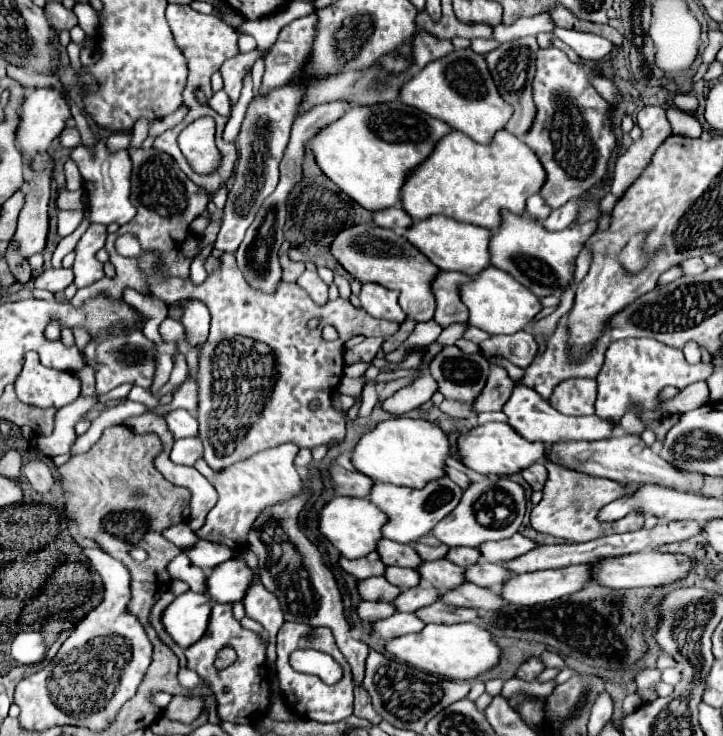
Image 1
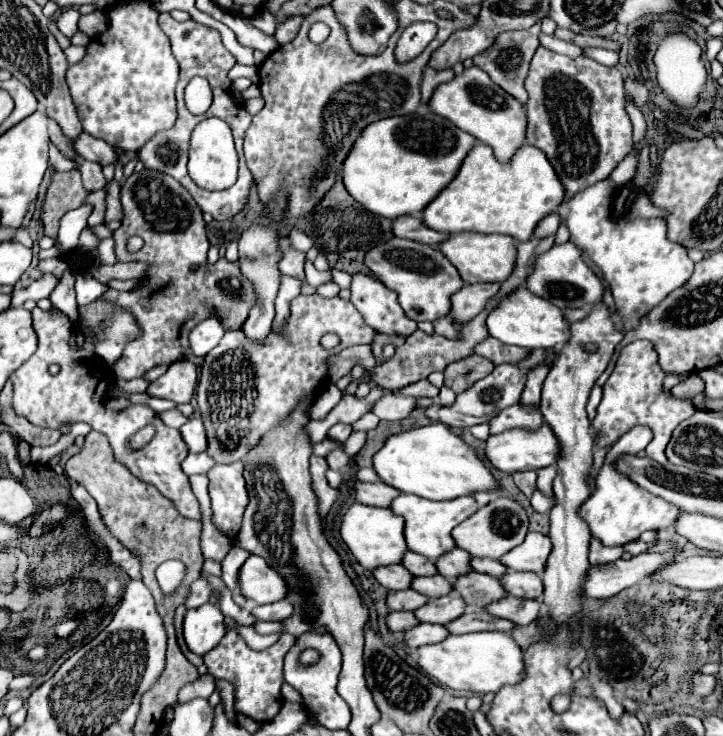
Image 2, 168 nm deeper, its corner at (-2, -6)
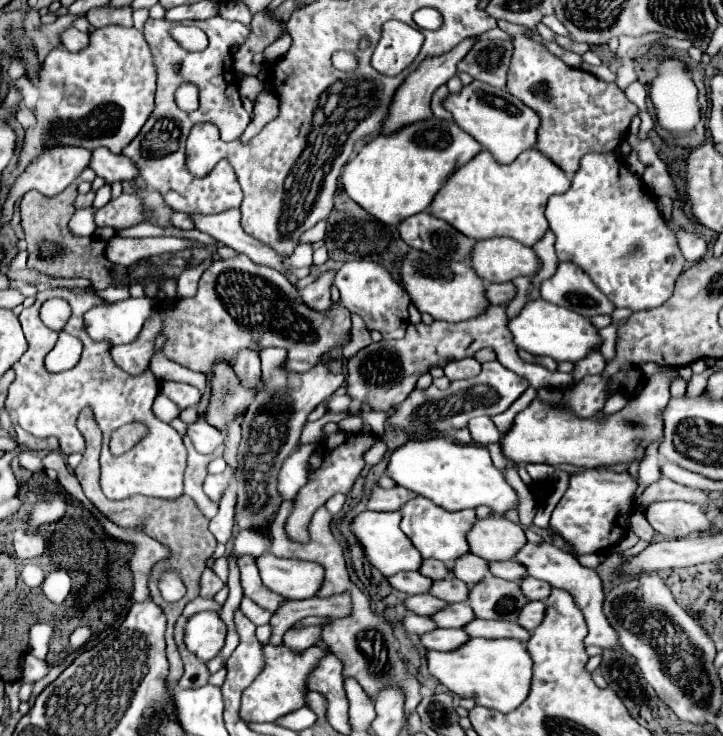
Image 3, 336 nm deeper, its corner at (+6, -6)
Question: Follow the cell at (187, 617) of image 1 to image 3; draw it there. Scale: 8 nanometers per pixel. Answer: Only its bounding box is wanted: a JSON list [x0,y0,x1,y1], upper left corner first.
[184,610,226,660]

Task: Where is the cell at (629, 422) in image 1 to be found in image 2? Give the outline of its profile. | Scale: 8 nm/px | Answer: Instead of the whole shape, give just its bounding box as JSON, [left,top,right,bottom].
[580,426,678,546]

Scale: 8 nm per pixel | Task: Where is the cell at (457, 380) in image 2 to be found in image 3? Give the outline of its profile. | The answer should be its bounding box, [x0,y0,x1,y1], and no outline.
[444,358,482,382]

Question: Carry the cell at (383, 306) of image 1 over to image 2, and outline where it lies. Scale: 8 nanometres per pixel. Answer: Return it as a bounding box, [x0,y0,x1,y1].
[350,272,418,338]

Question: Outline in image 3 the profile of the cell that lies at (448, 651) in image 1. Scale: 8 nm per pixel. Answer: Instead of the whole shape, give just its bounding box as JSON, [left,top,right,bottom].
[426,638,532,712]

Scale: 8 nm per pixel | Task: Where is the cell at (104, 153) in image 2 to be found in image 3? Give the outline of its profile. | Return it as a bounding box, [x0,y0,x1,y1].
[90,148,138,184]

